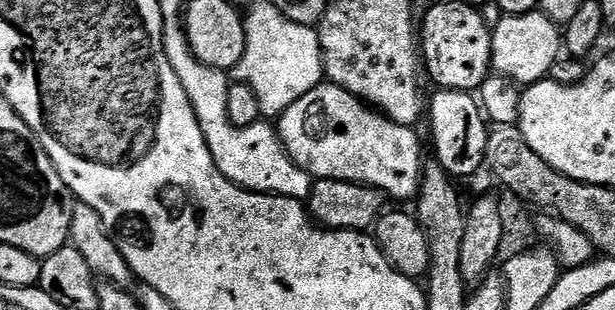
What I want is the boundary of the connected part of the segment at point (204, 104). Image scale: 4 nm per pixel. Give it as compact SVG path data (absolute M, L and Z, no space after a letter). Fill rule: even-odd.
M171 45L168 53L176 76L180 76L180 84L184 84L184 92L188 92L188 100L196 112L196 120L204 132L204 140L212 152L212 160L216 168L220 168L222 175L232 180L232 184L257 194L309 199L312 185L310 175L291 160L286 149L282 147L277 129L269 121L259 120L251 126L237 126L232 124L232 120L228 120L231 79L223 71L196 61L185 45Z

